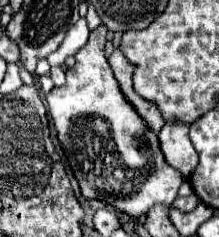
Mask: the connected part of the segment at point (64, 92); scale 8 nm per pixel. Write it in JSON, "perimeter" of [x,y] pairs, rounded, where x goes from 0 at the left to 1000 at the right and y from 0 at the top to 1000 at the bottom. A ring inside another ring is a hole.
{"perimeter":[[[452,110],[416,135],[406,177],[388,203],[370,203],[342,228],[342,278],[306,295],[306,346],[279,371],[242,371],[210,401],[205,422],[233,498],[260,540],[260,582],[279,591],[288,641],[333,709],[333,734],[370,785],[370,819],[397,844],[470,844],[498,869],[580,895],[589,911],[653,911],[699,861],[781,861],[808,835],[817,785],[845,768],[845,743],[826,743],[817,717],[781,709],[744,641],[726,624],[726,582],[644,515],[644,489],[571,430],[571,405],[553,397],[534,338],[516,329],[507,278],[489,270],[489,245],[470,236],[489,177],[489,118]]]}

